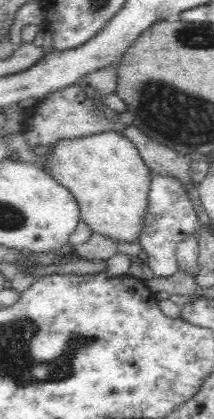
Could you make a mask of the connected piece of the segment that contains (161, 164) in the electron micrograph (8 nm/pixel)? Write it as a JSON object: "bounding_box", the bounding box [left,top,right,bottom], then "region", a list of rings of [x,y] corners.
{"bounding_box":[120,125,191,188],"region":[[[135,125],[126,126],[120,134],[132,141],[132,144],[138,149],[144,164],[152,172],[176,177],[184,185],[184,188],[188,180],[191,180],[189,173],[190,160],[184,155],[180,155],[176,151],[154,142],[154,140],[138,130]]]}

